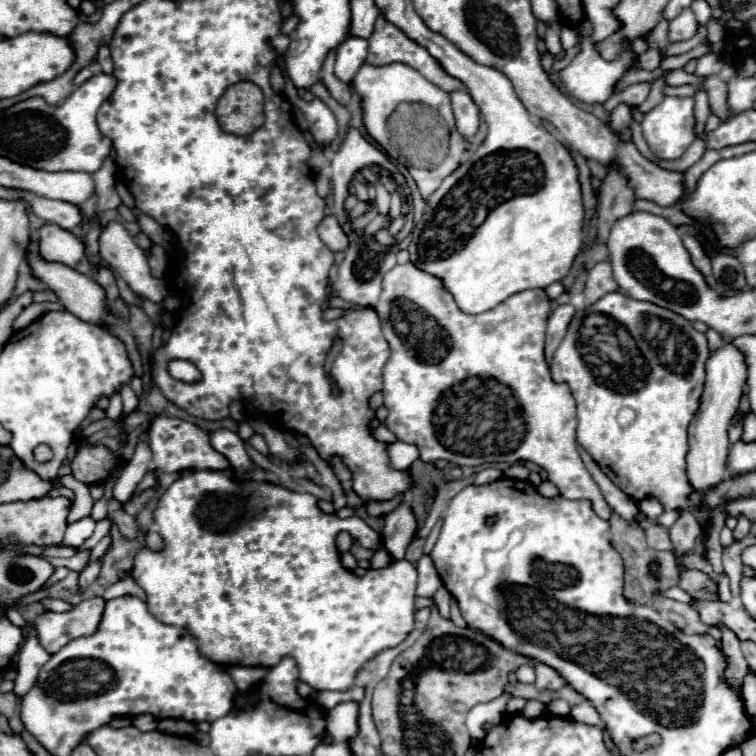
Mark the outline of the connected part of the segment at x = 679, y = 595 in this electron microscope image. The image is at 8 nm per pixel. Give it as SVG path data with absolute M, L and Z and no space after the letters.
M675 586L666 591L658 591L658 594L664 597L675 599L681 602L693 603L694 598L687 594L685 591Z

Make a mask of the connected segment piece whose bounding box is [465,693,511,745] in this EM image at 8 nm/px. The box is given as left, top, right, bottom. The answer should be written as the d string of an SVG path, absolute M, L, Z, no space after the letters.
M505 693L505 695L497 697L495 701L483 703L483 705L475 705L469 711L465 725L469 729L473 745L479 745L483 741L483 737L485 737L485 725L497 725L497 721L505 719L505 707L507 707L509 699L511 699L511 695Z

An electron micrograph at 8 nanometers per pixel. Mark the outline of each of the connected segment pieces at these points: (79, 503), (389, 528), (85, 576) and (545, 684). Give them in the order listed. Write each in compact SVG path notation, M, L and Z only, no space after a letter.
M73 475L57 477L57 481L65 487L69 487L69 489L73 489L73 493L75 493L75 499L73 499L73 505L71 505L71 515L67 517L67 523L79 521L81 517L89 517L91 509L93 509L93 497L89 493L89 487L85 483L77 481Z
M399 503L399 507L385 517L381 535L383 535L383 545L391 553L393 561L405 557L405 549L409 547L415 531L417 531L417 519L407 503Z
M101 559L91 561L91 563L89 563L89 565L87 565L87 567L81 571L81 577L79 577L81 591L85 591L85 589L87 589L87 585L91 585L91 583L97 579L99 571L101 571Z
M537 663L537 665L535 665L535 673L537 673L535 687L537 687L539 691L545 691L545 689L557 691L557 689L561 689L561 687L565 685L565 679L563 679L555 669L551 669L551 667L545 665L545 663Z

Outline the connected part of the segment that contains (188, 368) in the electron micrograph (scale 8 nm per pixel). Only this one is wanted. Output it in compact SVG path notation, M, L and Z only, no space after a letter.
M173 359L173 361L169 361L167 369L169 369L171 377L175 377L179 381L185 381L185 383L195 383L195 381L201 379L201 371L191 361Z

